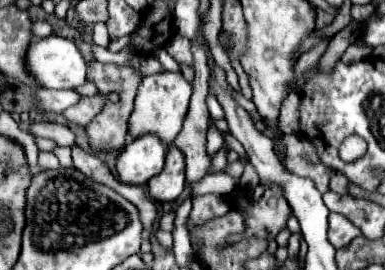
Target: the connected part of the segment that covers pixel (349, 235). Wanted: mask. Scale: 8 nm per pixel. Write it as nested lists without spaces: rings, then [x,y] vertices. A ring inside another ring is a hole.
[[[330,212],[328,218],[328,240],[335,248],[347,246],[357,236],[359,236],[359,230],[345,216]]]

